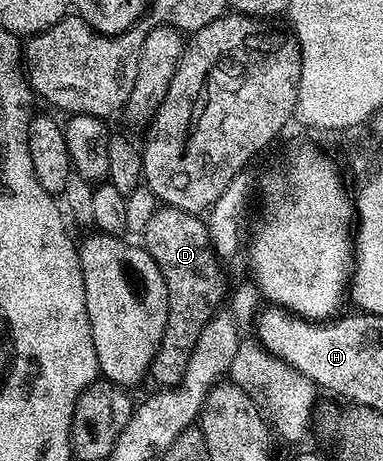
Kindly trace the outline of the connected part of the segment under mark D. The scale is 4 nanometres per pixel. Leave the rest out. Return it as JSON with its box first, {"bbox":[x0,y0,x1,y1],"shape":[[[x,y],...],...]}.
{"bbox":[143,204,227,388],"shape":[[[161,204],[156,208],[145,222],[143,245],[167,284],[169,307],[163,340],[153,357],[151,378],[158,382],[158,387],[172,388],[180,386],[203,328],[214,321],[213,306],[226,301],[227,289],[225,270],[221,267],[224,265],[213,249],[208,225],[198,215],[174,206]]]}

